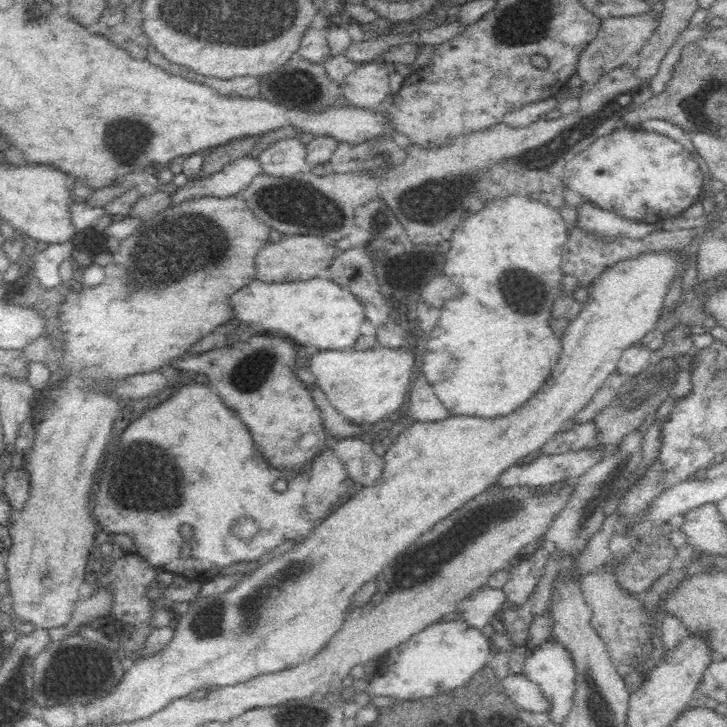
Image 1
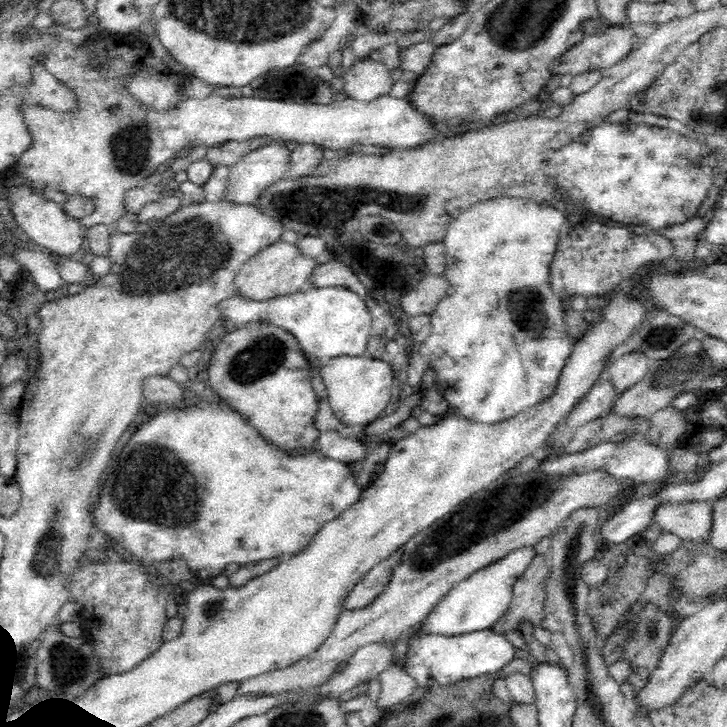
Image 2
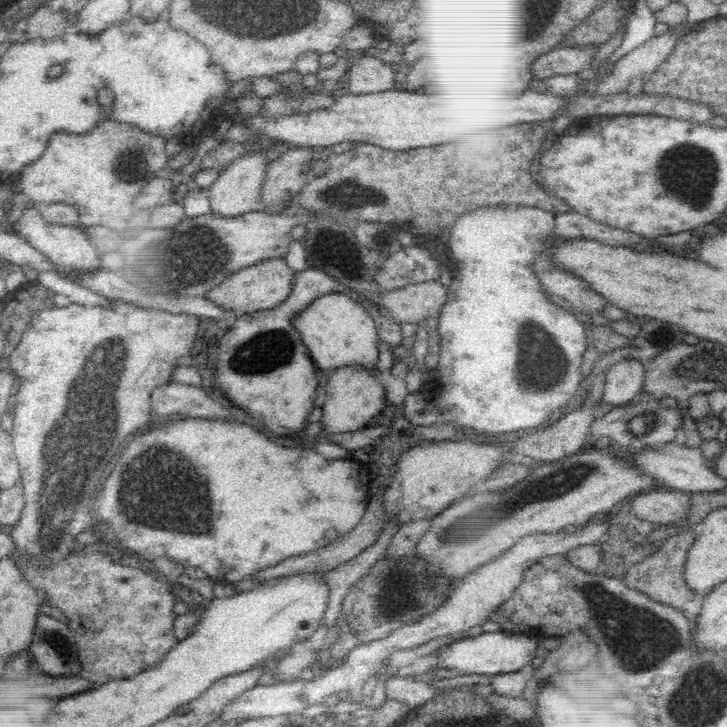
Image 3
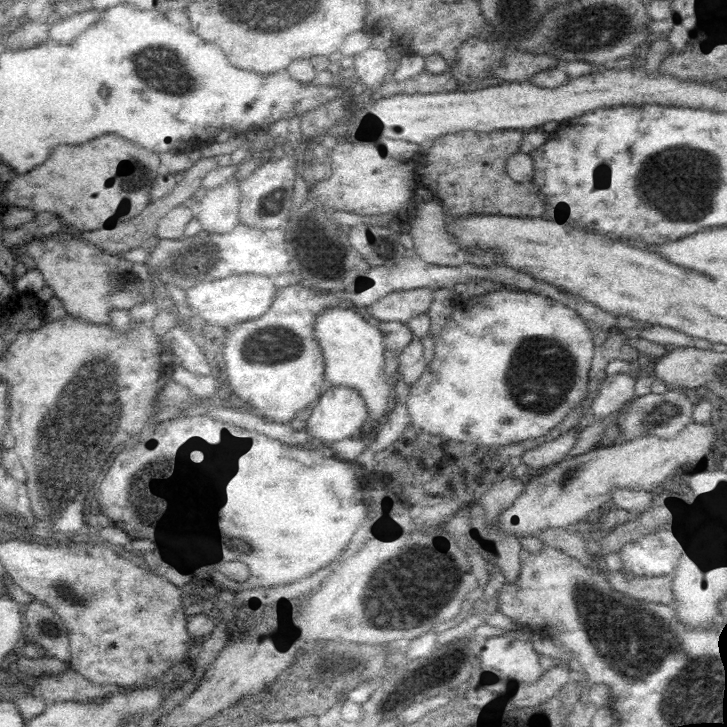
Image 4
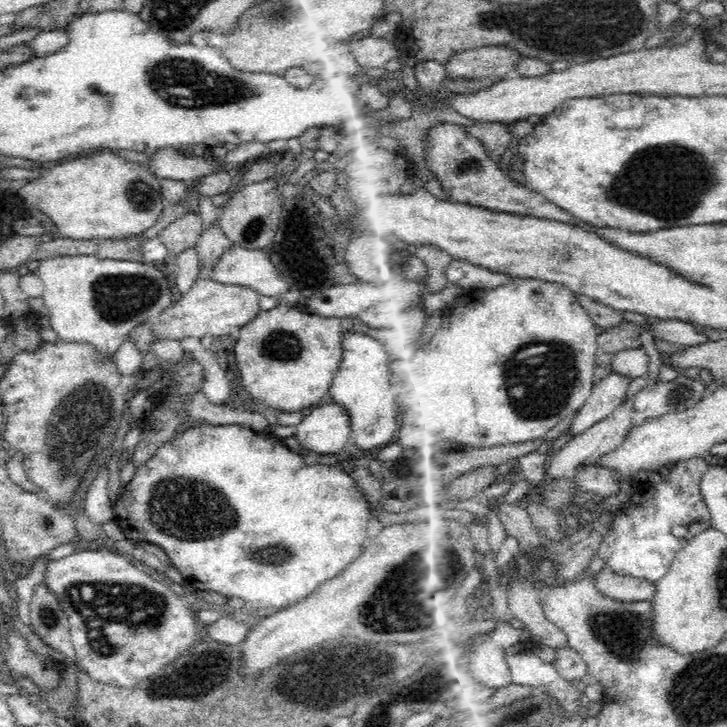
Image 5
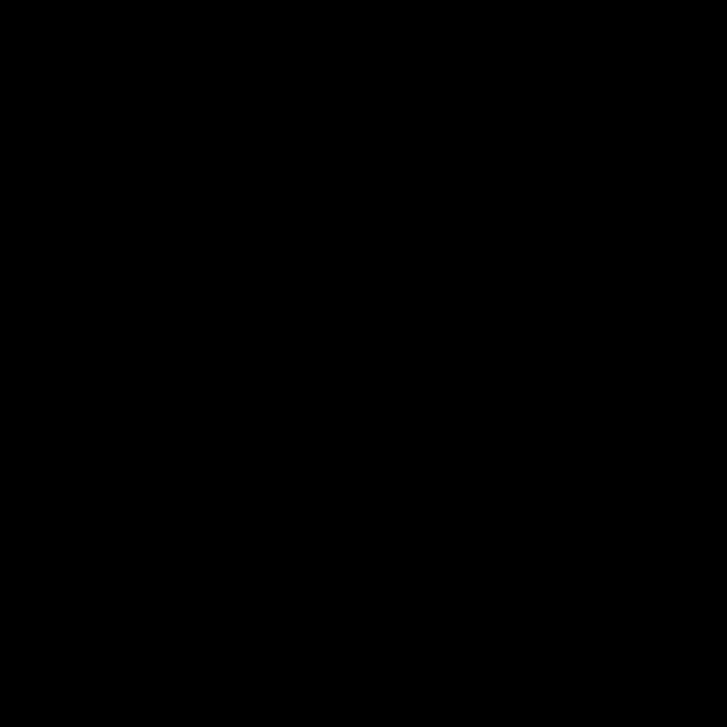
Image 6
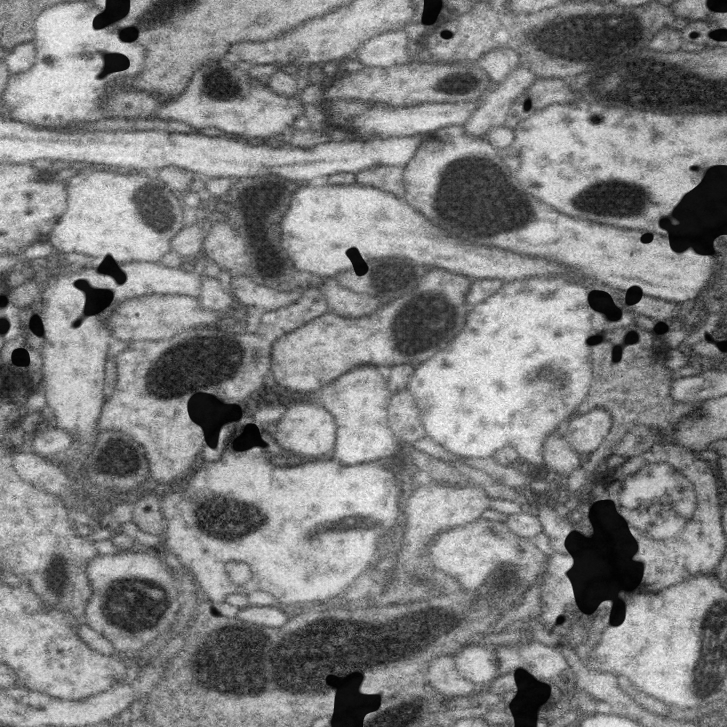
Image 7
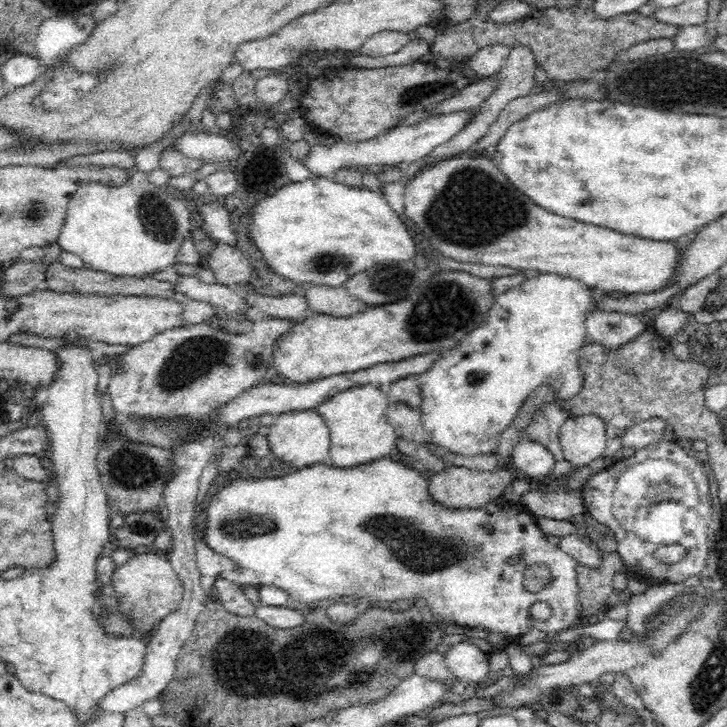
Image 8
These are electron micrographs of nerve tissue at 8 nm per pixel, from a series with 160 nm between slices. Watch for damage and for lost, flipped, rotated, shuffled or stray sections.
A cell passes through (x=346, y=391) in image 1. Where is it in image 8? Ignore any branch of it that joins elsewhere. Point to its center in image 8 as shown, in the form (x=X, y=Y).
(x=300, y=439)

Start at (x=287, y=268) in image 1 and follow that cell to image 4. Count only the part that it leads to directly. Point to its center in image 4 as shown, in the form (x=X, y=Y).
(x=226, y=302)

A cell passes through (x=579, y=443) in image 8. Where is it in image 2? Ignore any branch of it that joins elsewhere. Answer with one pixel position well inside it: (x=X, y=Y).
(x=627, y=372)

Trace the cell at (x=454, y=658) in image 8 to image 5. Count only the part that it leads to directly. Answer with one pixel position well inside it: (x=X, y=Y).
(x=487, y=657)

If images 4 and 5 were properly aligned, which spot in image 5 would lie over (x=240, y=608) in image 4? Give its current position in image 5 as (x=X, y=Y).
(x=241, y=614)

